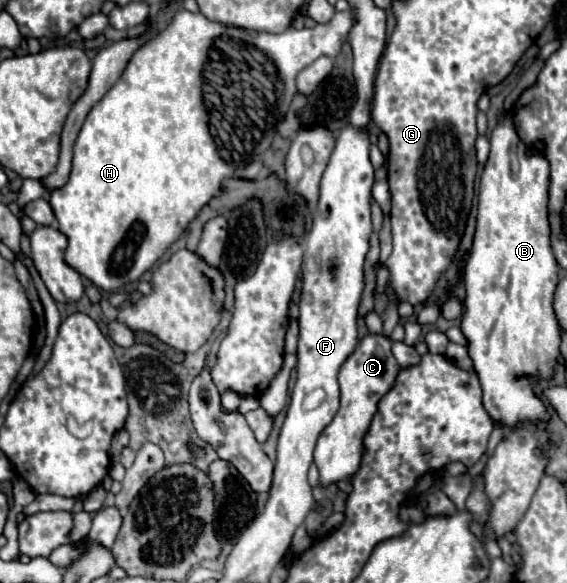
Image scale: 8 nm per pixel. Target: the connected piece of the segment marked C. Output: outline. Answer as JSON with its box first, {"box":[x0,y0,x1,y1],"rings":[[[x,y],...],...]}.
{"box":[315,333,399,485],"rings":[[[369,333],[365,335],[357,349],[347,357],[339,371],[341,387],[341,407],[335,419],[321,431],[315,447],[315,465],[319,467],[319,481],[323,485],[337,483],[355,475],[363,455],[363,435],[369,429],[369,423],[377,411],[379,399],[393,387],[399,373],[399,363],[391,353],[391,339],[385,335]]]}

